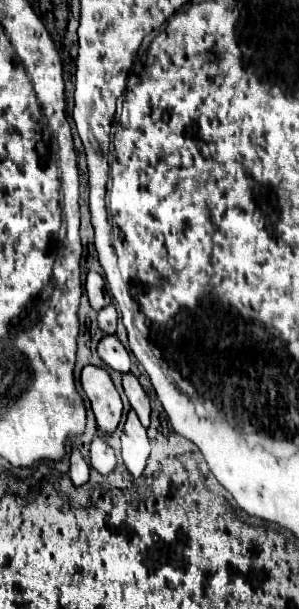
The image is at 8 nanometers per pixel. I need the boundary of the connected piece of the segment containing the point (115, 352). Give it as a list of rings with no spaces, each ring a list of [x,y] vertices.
[[[103,336],[97,346],[97,352],[109,368],[121,374],[129,372],[129,354],[117,336]]]

